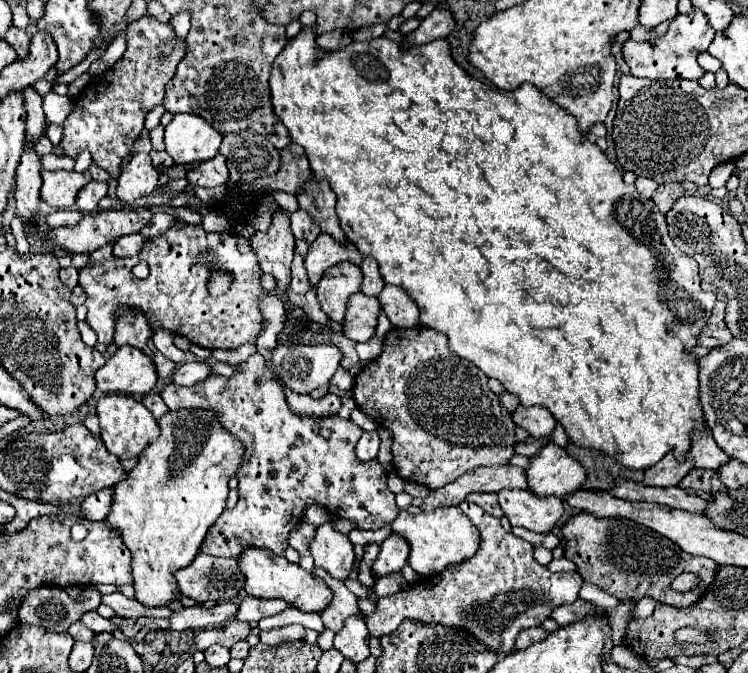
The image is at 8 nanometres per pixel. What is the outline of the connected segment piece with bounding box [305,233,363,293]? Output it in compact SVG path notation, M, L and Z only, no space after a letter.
M321 233L309 247L309 253L305 257L305 267L311 279L311 293L315 293L315 283L323 277L323 271L329 269L335 263L349 261L355 265L361 265L363 255L355 249L353 243L339 243L327 233Z

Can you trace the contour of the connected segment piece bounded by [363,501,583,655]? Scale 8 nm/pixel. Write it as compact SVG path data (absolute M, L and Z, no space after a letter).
M463 501L461 511L481 533L481 547L477 555L457 569L447 569L441 575L419 579L413 585L405 585L395 595L381 597L375 603L375 611L371 615L363 615L371 637L381 639L395 633L405 619L413 619L463 629L481 645L487 645L487 649L507 655L513 651L515 637L521 629L543 625L555 607L577 599L583 583L579 573L551 573L547 567L539 565L533 559L531 543L507 533L499 519L483 513L479 505Z

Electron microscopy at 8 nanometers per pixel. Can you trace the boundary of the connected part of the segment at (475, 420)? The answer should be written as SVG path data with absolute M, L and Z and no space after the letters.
M421 325L391 329L383 339L383 353L365 363L357 373L353 399L365 415L391 431L393 465L403 481L439 489L475 467L505 465L515 453L515 423L509 411L499 403L499 397L487 387L487 375L467 359L457 357L447 347L447 337L435 329Z

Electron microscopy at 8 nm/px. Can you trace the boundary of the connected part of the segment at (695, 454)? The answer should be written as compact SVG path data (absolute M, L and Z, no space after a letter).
M709 427L705 431L693 433L693 443L691 443L689 453L691 453L693 461L695 461L695 467L701 467L701 469L719 471L729 461L729 457L717 447Z

